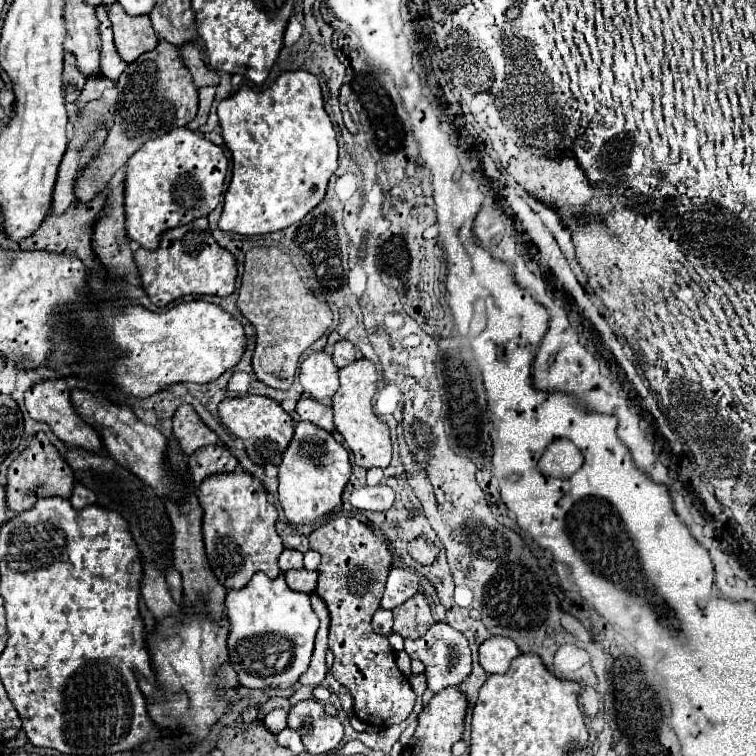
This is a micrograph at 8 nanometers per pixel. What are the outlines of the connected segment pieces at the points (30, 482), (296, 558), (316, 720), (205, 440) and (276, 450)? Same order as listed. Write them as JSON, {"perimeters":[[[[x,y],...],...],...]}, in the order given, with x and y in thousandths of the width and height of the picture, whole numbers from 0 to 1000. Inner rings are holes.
{"perimeters":[[[[50,570],[40,589],[16,610],[11,618],[11,639],[8,639],[8,665],[13,676],[29,679],[40,673],[48,660],[53,657],[93,657],[95,655],[95,639],[98,639],[98,626],[85,610],[85,604],[77,599],[77,594],[66,586],[58,570]]],[[[376,726],[370,734],[370,753],[373,758],[384,755],[384,753],[399,753],[399,731],[392,726]]],[[[418,925],[397,927],[381,940],[381,962],[394,967],[407,996],[429,999],[447,988],[455,964],[447,948],[437,948]]],[[[241,533],[238,544],[233,541],[233,546],[228,552],[228,562],[230,562],[228,575],[246,602],[254,602],[257,597],[262,597],[272,589],[288,586],[288,575],[267,560],[267,554],[254,541],[254,536]]],[[[323,522],[323,525],[310,525],[310,528],[296,528],[288,536],[288,549],[294,560],[312,578],[323,583],[325,599],[339,615],[352,615],[352,612],[368,615],[370,612],[373,599],[381,591],[381,583],[386,581],[386,573],[389,573],[389,557],[370,538],[370,533],[349,522]]]]}

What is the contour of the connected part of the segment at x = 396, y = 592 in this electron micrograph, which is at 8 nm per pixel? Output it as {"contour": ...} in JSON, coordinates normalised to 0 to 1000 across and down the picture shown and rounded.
{"contour":[[[519,750],[513,758],[513,769],[511,769],[503,803],[521,806],[524,800],[532,800],[537,790],[545,790],[550,782],[553,782],[553,761],[537,753]]]}

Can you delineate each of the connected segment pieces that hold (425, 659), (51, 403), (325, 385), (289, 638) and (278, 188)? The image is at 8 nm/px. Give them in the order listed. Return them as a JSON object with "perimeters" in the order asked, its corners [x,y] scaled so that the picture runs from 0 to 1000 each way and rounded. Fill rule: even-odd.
{"perimeters":[[[[574,824],[566,837],[556,845],[537,845],[534,848],[534,861],[542,866],[542,872],[553,872],[561,877],[563,888],[563,901],[566,901],[566,911],[571,917],[582,917],[590,909],[608,909],[624,888],[624,874],[622,874],[622,856],[619,856],[619,845],[601,829],[595,829],[593,824]]],[[[61,501],[50,509],[45,509],[40,517],[34,517],[34,541],[42,554],[61,557],[66,562],[66,567],[71,570],[71,575],[77,581],[82,581],[87,589],[114,594],[119,599],[135,597],[135,578],[130,575],[130,570],[124,565],[111,560],[106,554],[106,549],[98,544],[95,530],[93,530],[93,515],[85,501]]],[[[421,464],[421,467],[413,467],[410,472],[405,472],[397,483],[394,501],[397,501],[399,515],[421,533],[437,533],[437,528],[447,517],[447,485],[439,480],[439,472],[434,464]]],[[[339,758],[323,779],[302,782],[299,787],[299,816],[304,821],[302,837],[302,869],[315,890],[315,901],[328,911],[378,911],[386,909],[394,896],[407,885],[415,840],[421,832],[421,816],[413,808],[410,790],[381,779],[376,761],[354,766],[349,758]]],[[[376,94],[354,118],[339,123],[320,115],[288,136],[291,171],[307,202],[307,239],[296,258],[288,300],[302,308],[349,311],[378,303],[410,282],[431,258],[434,239],[447,224],[447,187],[434,149],[429,147],[423,107],[407,94]]]]}

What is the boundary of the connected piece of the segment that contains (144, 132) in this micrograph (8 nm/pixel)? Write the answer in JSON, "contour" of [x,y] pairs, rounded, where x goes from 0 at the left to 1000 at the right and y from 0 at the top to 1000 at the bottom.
{"contour":[[[212,54],[206,65],[169,83],[164,97],[153,107],[153,118],[159,128],[151,149],[151,163],[143,173],[143,184],[135,200],[119,213],[101,242],[101,261],[106,261],[106,266],[116,266],[116,261],[132,255],[132,250],[138,250],[153,224],[164,221],[172,205],[193,187],[217,179],[225,171],[246,168],[262,147],[262,118],[254,110],[251,94],[238,81],[233,60],[222,54]]]}

